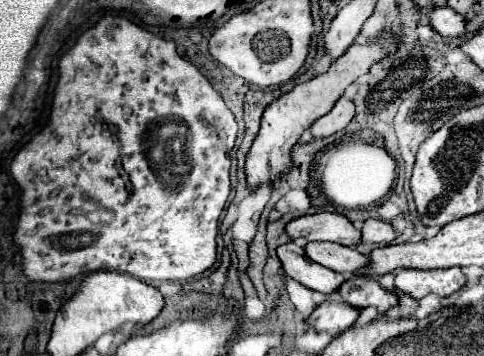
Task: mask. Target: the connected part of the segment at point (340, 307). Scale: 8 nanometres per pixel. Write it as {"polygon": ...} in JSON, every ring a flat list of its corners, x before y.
{"polygon":[[324,301,308,319,308,325,316,331,326,331,332,337,344,333,358,319,360,309,342,301]]}

